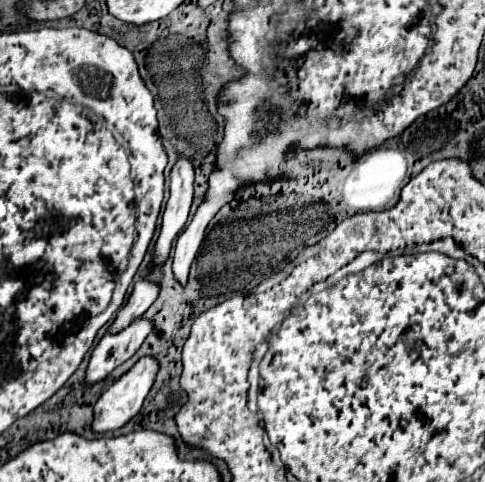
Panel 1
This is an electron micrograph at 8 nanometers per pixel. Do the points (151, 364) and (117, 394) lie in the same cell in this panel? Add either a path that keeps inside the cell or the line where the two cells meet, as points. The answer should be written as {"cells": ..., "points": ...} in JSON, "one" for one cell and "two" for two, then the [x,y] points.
{"cells":"one","points":[[140,380],[124,381]]}

